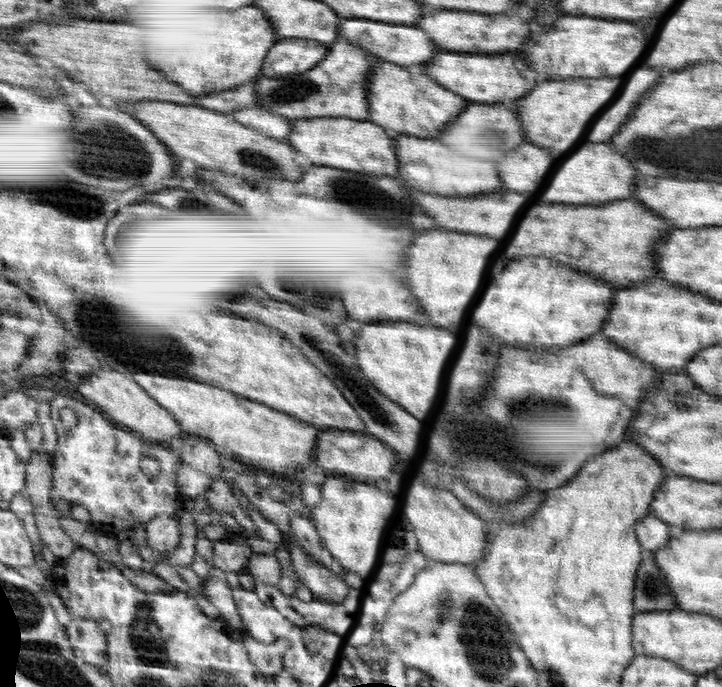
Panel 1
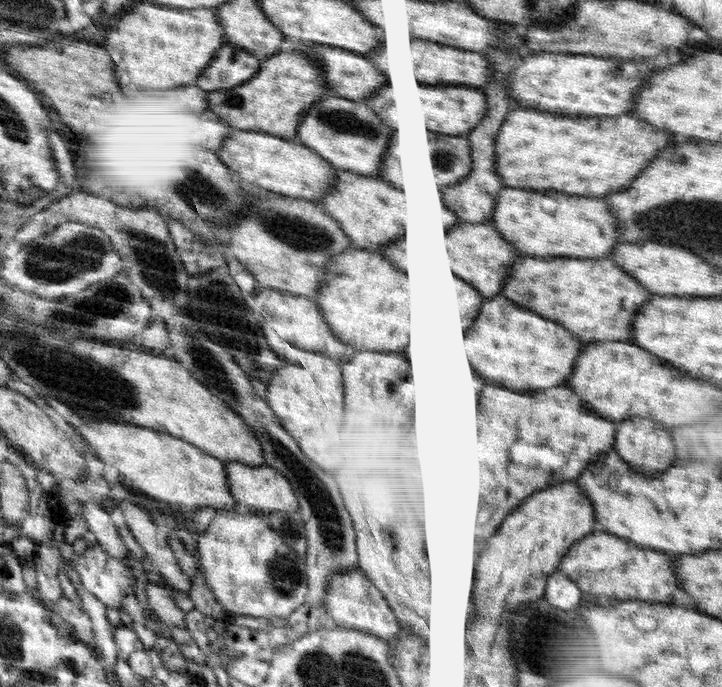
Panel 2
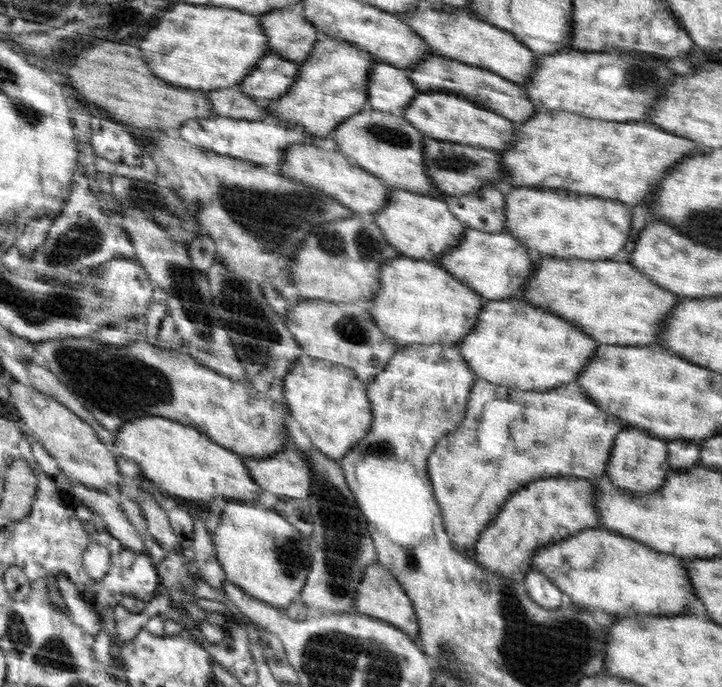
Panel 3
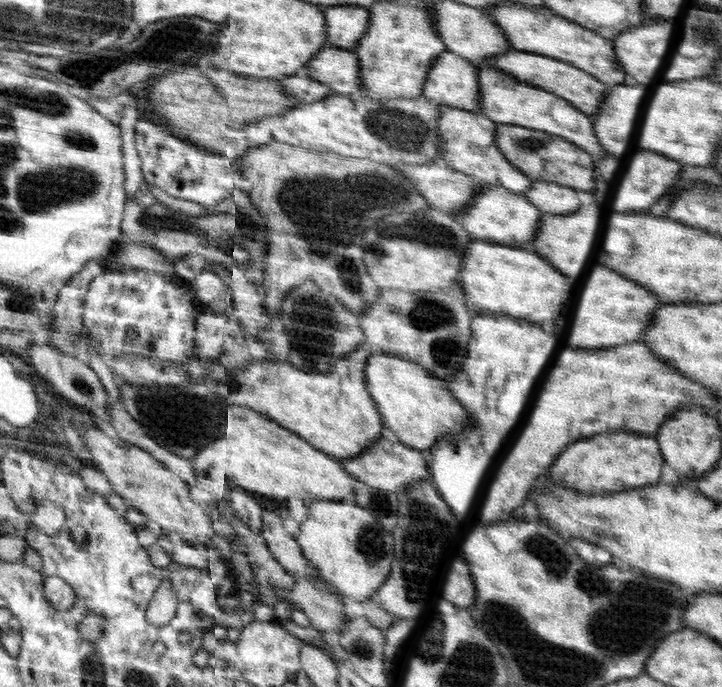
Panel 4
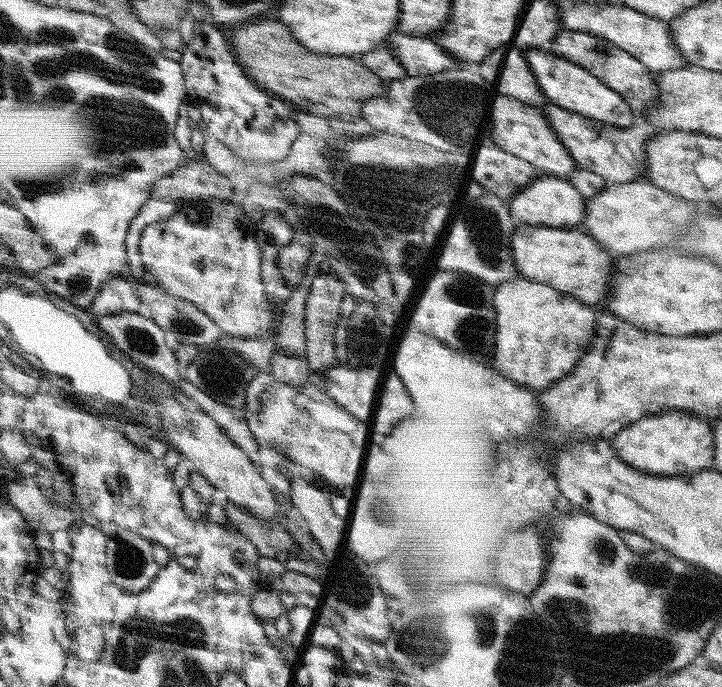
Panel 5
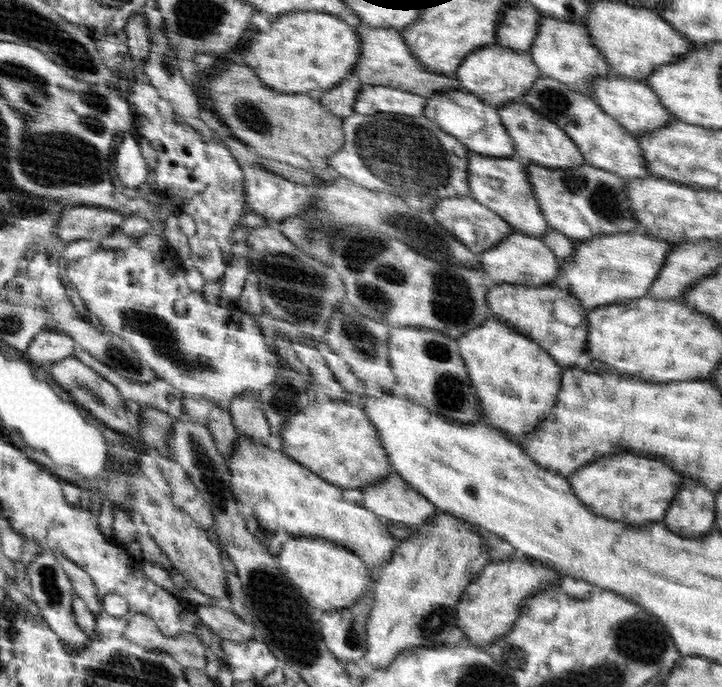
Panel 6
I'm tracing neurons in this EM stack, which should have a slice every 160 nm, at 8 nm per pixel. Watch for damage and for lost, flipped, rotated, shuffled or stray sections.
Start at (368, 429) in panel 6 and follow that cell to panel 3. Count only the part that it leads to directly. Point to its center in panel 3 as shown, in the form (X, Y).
(140, 380)

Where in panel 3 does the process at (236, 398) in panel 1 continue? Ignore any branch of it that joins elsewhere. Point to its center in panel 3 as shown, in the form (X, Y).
(181, 460)

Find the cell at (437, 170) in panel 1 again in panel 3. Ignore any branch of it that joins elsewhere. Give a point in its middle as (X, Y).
(420, 226)

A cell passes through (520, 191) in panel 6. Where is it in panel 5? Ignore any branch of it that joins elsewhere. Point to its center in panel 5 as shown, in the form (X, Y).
(521, 129)

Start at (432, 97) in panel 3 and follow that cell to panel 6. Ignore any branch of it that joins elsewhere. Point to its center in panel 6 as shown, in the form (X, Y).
(539, 141)

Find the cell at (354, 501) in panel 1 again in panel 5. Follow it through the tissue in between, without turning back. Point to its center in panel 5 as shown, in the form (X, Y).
(369, 516)

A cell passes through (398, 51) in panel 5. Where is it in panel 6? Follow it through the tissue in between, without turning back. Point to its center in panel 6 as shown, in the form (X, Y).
(371, 100)

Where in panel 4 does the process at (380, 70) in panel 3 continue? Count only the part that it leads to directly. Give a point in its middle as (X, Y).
(454, 82)

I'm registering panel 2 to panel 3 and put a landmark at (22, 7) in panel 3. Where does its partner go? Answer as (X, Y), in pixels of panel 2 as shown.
(24, 22)

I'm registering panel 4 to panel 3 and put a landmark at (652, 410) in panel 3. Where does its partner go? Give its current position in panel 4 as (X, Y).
(691, 367)

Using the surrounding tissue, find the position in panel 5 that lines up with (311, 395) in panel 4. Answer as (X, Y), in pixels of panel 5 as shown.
(358, 375)

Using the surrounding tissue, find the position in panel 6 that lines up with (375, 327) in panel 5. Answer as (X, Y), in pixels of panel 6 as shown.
(293, 361)

